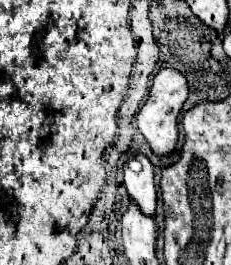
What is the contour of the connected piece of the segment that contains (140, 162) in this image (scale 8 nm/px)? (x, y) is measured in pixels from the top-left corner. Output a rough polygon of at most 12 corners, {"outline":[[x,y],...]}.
{"outline":[[143,154],[129,156],[123,176],[131,200],[153,216],[157,190],[153,164]]}

